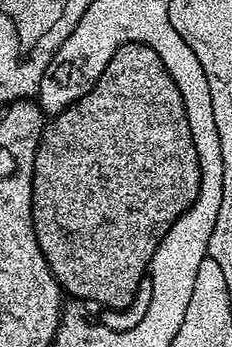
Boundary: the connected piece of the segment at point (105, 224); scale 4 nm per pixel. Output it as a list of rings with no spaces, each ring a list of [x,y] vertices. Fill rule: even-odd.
[[[121,44],[112,54],[108,66],[104,66],[104,74],[98,81],[72,106],[63,108],[56,116],[45,121],[42,137],[34,152],[34,173],[32,174],[32,222],[36,230],[36,242],[56,278],[59,288],[67,297],[78,302],[91,300],[94,304],[103,304],[106,308],[126,308],[134,300],[138,287],[143,287],[150,271],[150,263],[160,246],[160,242],[189,208],[193,206],[202,185],[202,167],[196,150],[196,142],[192,134],[192,126],[188,122],[188,114],[184,106],[184,98],[180,94],[180,86],[168,74],[160,54],[147,44]]]

